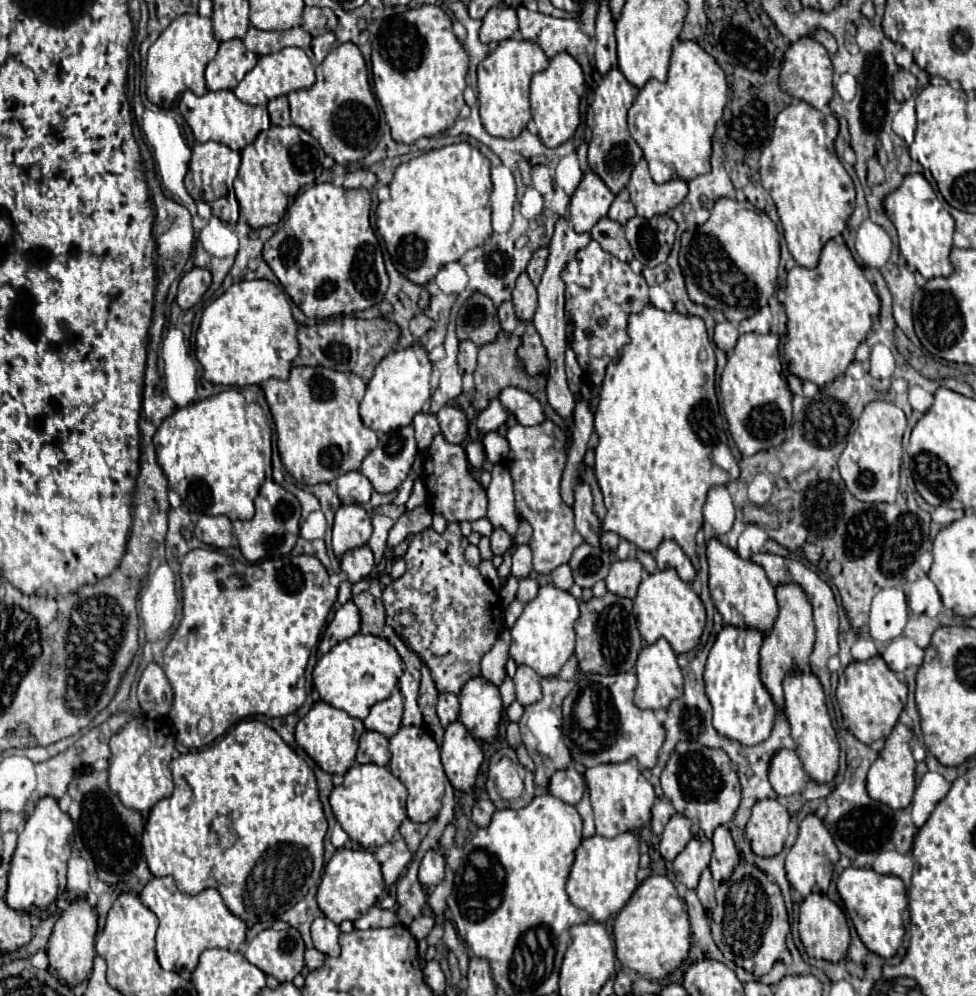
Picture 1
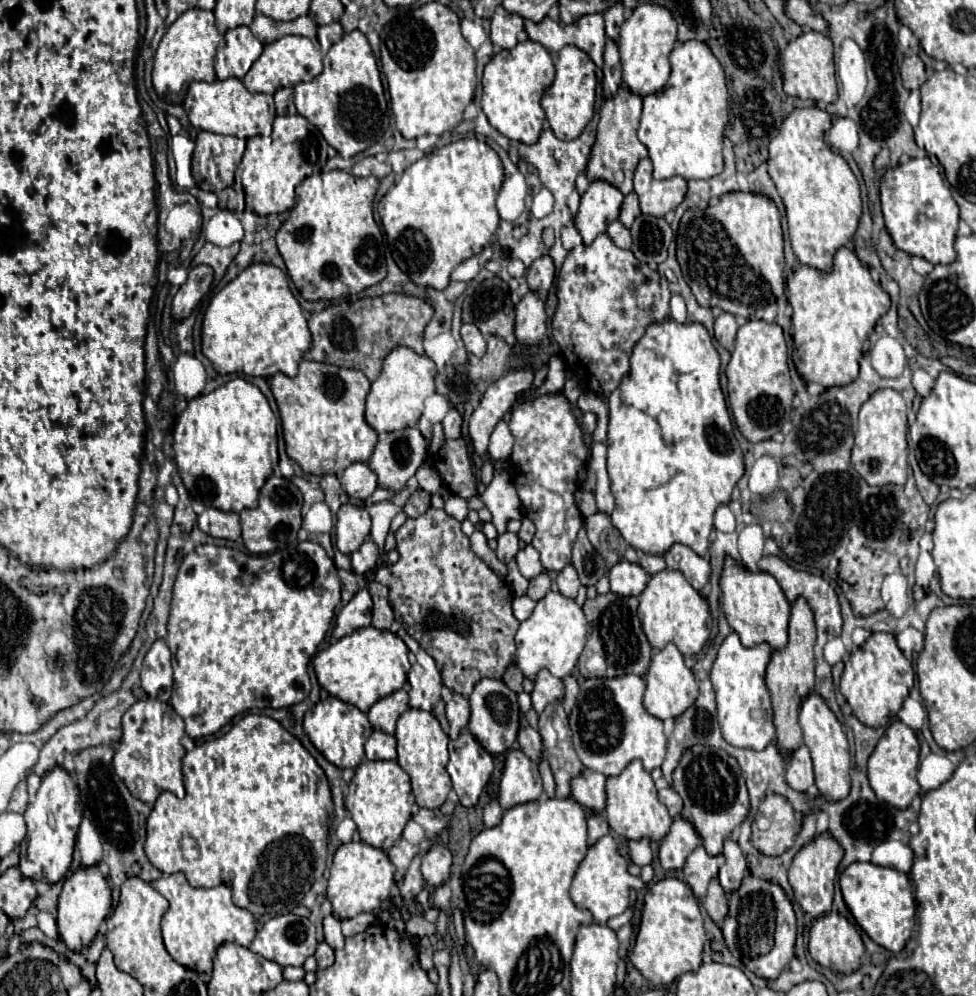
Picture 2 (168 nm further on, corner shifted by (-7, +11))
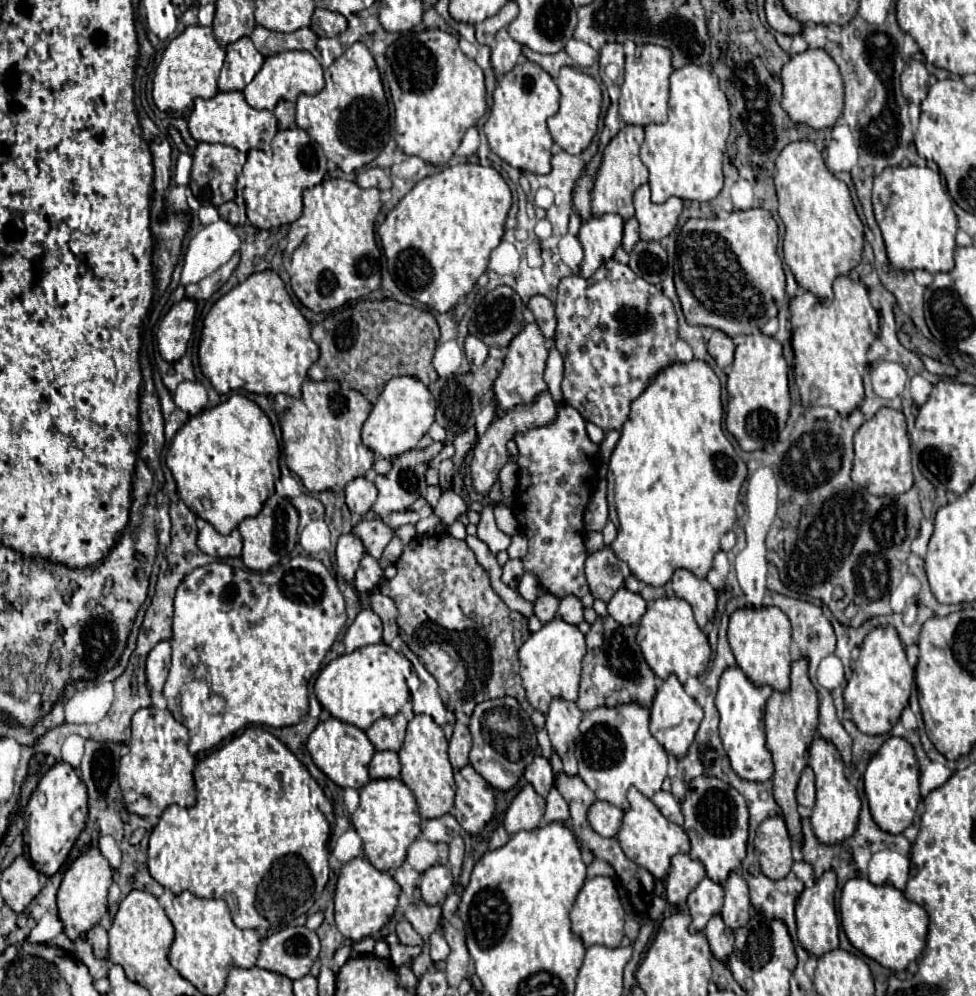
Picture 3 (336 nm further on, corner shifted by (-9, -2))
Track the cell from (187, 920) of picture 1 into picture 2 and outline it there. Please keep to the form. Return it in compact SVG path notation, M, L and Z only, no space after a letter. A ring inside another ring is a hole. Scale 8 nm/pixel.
M175 872L163 874L159 880L153 882L153 888L169 902L169 908L163 914L161 922L165 948L171 958L185 968L209 974L213 968L213 954L219 944L235 942L241 946L249 946L257 932L253 914L233 904L231 890L225 884L213 888L193 888L183 872Z

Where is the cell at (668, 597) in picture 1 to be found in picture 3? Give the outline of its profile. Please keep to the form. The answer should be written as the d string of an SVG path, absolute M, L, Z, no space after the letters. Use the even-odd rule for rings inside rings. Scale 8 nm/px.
M665 597L647 605L647 613L639 623L637 641L647 665L659 679L667 679L671 673L675 673L679 681L685 683L689 677L699 677L705 673L711 659L709 641L695 623L691 605L679 597Z

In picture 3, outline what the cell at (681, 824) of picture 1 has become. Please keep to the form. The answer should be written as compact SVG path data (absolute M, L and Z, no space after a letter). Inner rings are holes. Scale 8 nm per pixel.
M675 855L667 875L667 901L675 907L683 907L701 879L705 879L705 867L699 861L693 861L689 855Z

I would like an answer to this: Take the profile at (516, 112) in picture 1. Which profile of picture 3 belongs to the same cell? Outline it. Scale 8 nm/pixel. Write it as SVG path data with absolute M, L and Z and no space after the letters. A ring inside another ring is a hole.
M533 61L517 63L503 79L497 83L493 93L491 115L485 123L485 135L491 151L515 169L547 175L551 171L551 147L553 139L547 129L547 119L559 109L559 89L551 75Z

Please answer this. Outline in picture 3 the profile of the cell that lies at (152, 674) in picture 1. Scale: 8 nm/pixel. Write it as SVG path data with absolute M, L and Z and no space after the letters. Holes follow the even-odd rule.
M169 641L157 643L147 655L147 681L151 691L161 691L171 667L171 645Z

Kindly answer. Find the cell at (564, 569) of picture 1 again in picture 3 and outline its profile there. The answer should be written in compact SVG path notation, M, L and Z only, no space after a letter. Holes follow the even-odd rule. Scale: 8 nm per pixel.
M567 595L561 599L559 617L571 625L579 625L583 621L583 605L575 595Z

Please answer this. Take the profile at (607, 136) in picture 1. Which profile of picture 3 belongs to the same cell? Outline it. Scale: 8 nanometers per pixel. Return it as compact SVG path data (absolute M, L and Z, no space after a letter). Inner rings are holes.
M627 125L621 129L611 143L603 151L603 161L601 167L595 175L595 187L591 191L591 209L595 217L601 217L603 213L617 213L625 221L633 217L633 193L637 187L647 183L647 169L639 159L639 147L643 143L643 129L637 125Z

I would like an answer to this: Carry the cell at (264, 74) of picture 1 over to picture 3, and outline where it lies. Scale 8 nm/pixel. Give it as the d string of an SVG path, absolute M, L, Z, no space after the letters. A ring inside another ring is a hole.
M285 51L285 53L277 53L277 55L271 55L271 57L265 59L261 71L245 87L243 95L245 95L245 101L253 109L273 111L277 101L281 101L281 99L295 101L301 93L315 95L315 93L319 93L323 89L323 85L325 85L323 67L309 51Z

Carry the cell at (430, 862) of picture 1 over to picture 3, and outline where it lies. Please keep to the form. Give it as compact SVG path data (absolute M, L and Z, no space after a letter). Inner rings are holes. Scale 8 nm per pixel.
M433 865L419 879L421 899L427 905L441 905L447 897L447 891L451 889L451 885L453 885L453 877L451 877L449 865Z

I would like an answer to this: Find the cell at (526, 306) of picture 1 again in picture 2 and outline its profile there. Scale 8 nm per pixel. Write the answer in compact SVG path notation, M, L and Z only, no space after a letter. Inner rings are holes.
M527 292L515 308L515 336L525 344L539 344L545 336L545 304L537 292Z

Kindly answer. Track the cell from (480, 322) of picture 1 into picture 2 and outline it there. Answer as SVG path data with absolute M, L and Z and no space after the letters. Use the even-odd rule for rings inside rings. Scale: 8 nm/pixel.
M499 276L483 280L475 294L463 302L463 322L475 324L485 336L505 338L515 324L515 308L509 294Z

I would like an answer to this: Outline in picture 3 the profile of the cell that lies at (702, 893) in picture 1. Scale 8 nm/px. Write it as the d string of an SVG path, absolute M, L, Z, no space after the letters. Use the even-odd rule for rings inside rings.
M719 915L711 917L711 921L707 923L705 927L705 937L711 945L711 953L717 961L727 961L727 957L731 955L731 949L733 949L733 943L735 943L735 937L733 937L733 931L723 923L723 919Z

